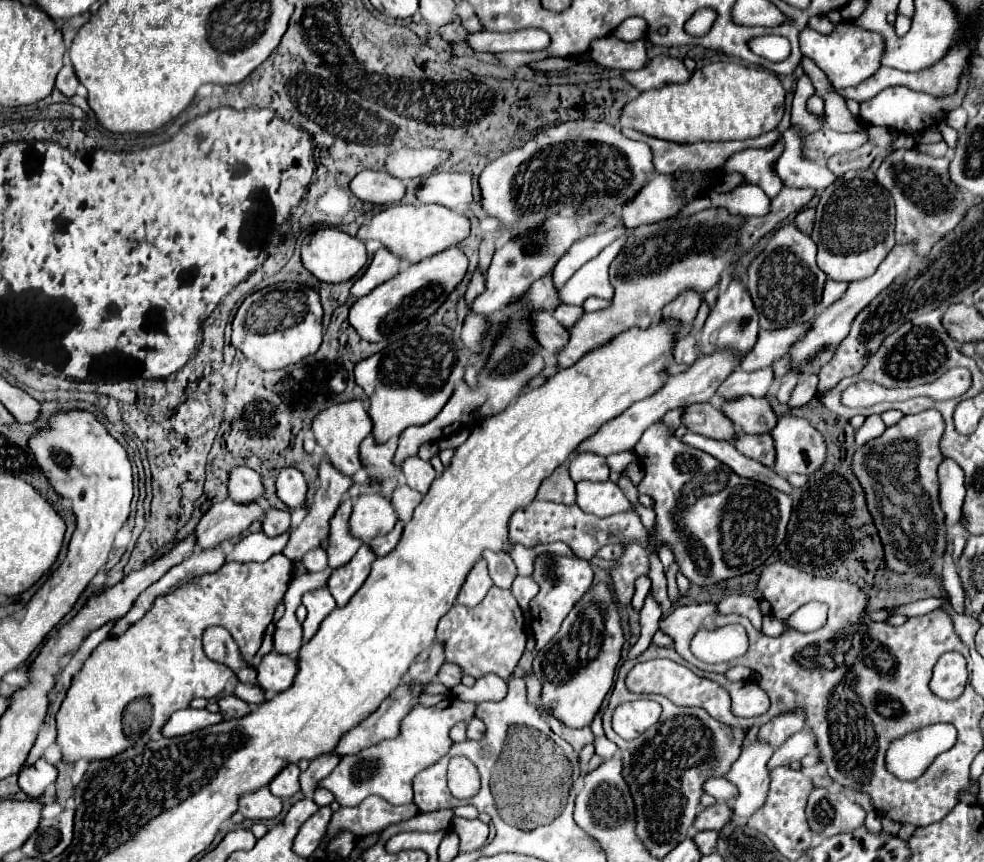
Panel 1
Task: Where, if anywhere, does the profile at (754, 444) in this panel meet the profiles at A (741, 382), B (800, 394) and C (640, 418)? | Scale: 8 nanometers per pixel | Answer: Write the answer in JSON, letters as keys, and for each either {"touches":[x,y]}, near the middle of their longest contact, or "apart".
{"A":"apart","B":"apart","C":"apart"}

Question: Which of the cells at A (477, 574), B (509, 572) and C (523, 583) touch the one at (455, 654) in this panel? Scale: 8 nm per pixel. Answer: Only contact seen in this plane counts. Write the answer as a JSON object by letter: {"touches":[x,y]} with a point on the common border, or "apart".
{"A":{"touches":[478,603]},"B":{"touches":[502,588]},"C":{"touches":[519,607]}}

